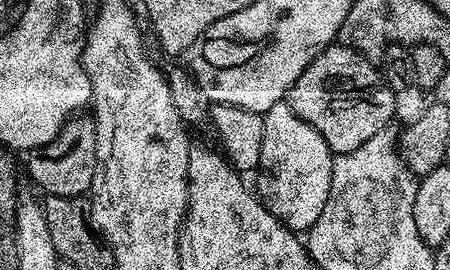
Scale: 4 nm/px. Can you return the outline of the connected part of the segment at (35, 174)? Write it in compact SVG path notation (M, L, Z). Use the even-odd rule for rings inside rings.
M75 117L46 146L38 146L25 155L26 170L33 185L46 196L83 197L89 191L96 172L96 132L93 117Z

